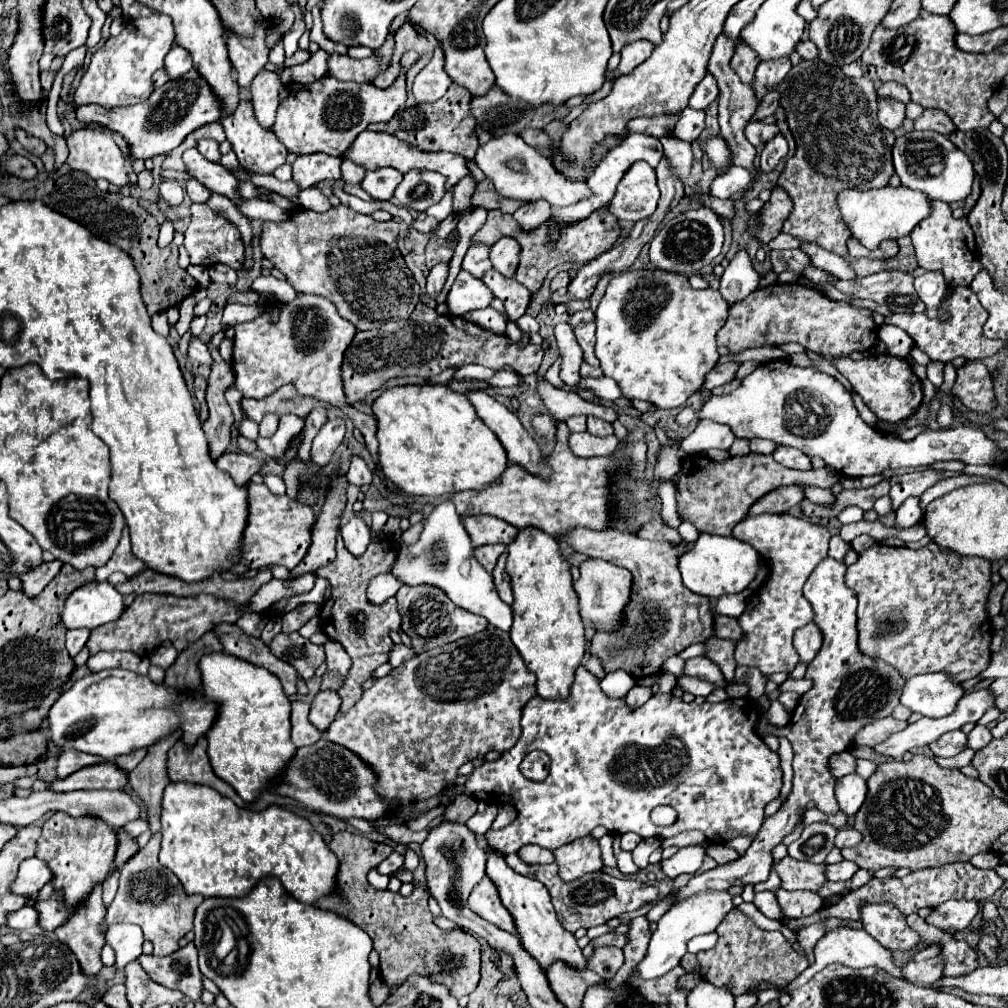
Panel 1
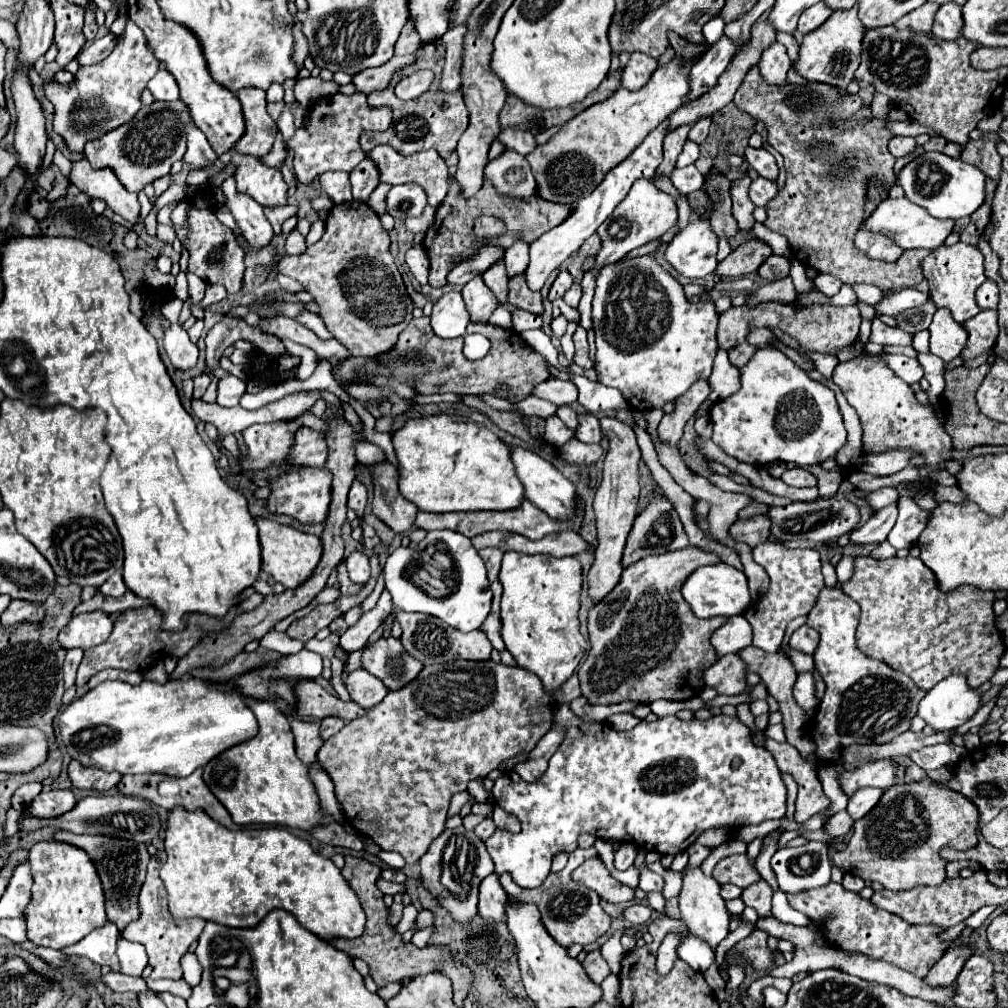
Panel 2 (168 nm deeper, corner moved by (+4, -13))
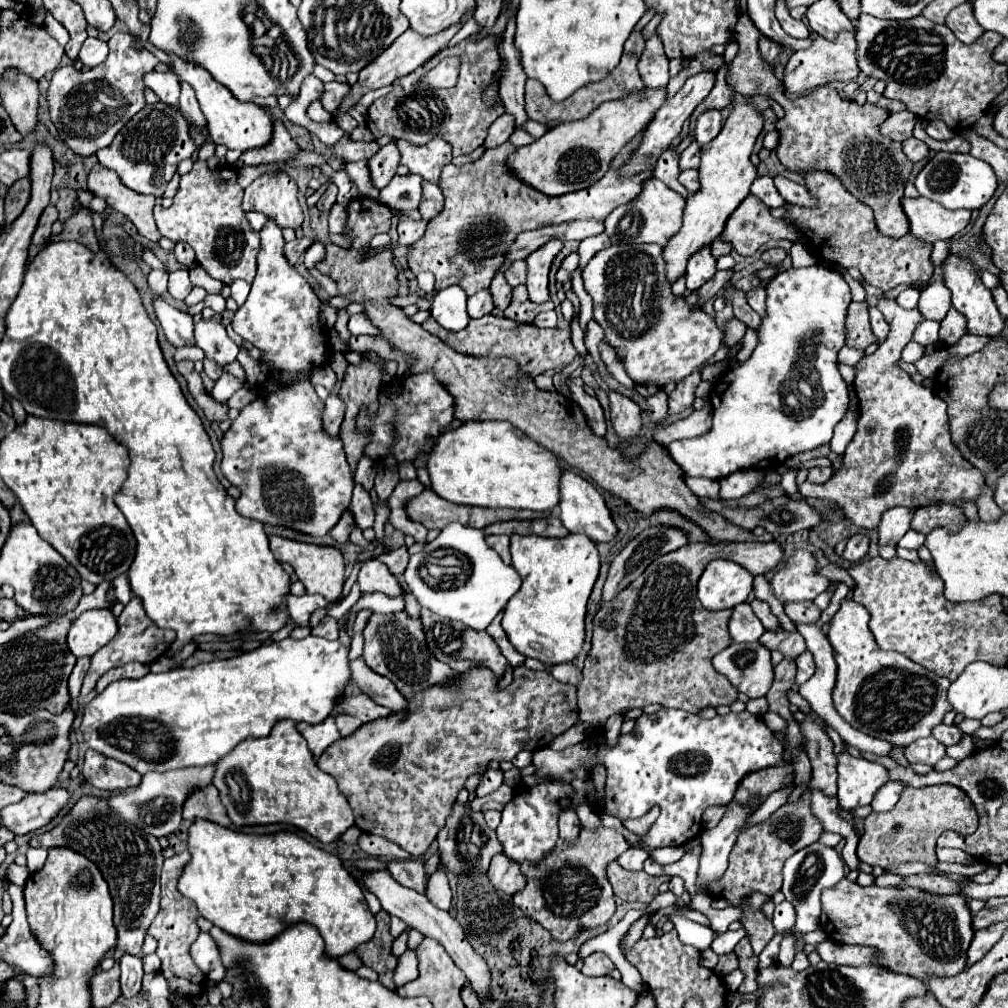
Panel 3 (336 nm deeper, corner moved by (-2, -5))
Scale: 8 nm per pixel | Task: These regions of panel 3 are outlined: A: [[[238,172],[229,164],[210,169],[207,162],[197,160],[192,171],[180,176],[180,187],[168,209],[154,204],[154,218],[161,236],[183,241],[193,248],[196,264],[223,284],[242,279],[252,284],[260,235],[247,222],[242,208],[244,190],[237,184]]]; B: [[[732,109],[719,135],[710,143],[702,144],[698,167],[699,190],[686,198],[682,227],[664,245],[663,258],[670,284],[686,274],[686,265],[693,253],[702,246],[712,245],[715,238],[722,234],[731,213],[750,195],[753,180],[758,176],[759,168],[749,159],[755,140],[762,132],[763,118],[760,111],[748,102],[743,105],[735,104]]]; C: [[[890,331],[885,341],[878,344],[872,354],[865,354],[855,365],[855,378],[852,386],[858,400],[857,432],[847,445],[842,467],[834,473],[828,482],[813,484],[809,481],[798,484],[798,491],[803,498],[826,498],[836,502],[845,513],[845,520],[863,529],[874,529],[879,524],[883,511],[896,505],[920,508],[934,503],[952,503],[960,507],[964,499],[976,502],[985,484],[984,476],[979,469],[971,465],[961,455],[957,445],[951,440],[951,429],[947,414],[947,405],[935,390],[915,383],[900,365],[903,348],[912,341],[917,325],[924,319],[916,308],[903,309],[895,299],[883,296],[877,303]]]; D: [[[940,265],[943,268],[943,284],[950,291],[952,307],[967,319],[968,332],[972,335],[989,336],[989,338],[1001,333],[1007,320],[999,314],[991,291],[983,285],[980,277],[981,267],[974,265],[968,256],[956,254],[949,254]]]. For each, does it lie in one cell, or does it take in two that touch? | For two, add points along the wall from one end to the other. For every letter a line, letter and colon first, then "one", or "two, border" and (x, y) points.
A: one
B: one
C: one
D: one

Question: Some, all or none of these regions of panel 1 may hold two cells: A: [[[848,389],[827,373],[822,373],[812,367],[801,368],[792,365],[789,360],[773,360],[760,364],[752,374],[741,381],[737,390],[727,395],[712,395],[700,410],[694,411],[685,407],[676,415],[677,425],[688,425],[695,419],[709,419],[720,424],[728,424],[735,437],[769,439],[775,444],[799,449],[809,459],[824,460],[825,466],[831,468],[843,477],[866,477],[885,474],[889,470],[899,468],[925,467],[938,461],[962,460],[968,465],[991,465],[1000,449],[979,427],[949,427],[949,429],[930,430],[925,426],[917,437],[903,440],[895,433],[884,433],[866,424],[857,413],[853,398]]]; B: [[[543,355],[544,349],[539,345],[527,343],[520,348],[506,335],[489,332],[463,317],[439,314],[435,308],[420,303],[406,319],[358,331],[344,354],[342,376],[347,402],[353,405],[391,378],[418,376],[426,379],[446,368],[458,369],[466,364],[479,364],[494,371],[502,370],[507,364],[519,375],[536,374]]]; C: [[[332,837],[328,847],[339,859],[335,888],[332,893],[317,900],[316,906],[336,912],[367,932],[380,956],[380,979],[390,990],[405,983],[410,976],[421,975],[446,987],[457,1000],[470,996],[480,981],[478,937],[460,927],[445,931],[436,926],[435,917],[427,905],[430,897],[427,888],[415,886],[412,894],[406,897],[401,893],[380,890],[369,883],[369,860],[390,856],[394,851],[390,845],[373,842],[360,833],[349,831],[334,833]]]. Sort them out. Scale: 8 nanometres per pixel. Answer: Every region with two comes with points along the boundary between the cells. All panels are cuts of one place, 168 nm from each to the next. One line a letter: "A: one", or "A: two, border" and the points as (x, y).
A: one
B: one
C: one

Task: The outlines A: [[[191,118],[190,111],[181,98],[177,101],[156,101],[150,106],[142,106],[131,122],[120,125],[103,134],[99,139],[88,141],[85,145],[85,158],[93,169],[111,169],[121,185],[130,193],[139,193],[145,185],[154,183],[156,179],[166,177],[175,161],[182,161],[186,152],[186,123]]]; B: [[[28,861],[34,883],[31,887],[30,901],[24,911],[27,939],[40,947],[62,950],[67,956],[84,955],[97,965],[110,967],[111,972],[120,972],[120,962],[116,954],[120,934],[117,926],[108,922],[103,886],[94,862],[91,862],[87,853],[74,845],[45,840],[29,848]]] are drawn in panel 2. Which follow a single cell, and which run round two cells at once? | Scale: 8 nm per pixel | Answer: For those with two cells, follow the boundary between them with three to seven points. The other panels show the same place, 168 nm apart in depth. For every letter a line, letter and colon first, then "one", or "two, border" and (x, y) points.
A: one
B: two, border (107, 922), (84, 936), (62, 950)

